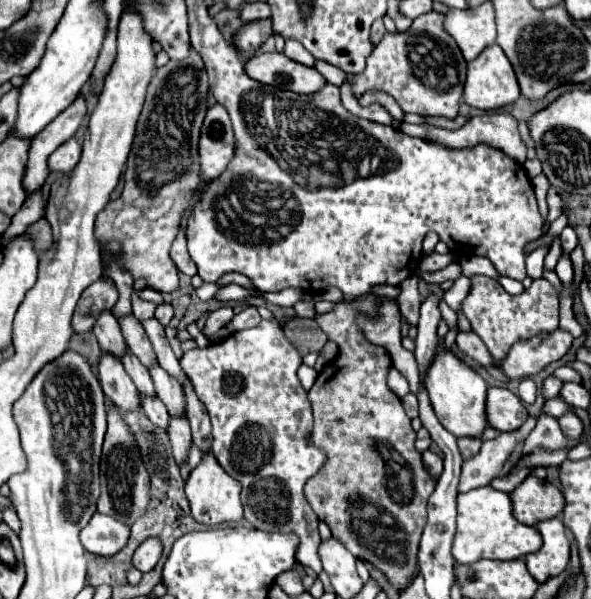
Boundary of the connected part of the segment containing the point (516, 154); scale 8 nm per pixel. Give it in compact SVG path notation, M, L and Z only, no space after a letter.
M486 113L480 117L472 117L460 129L454 129L454 131L434 127L434 125L412 125L412 123L402 123L400 129L406 135L422 137L428 141L440 141L442 145L448 145L448 147L470 147L470 145L478 145L478 143L488 143L488 145L494 145L496 149L502 149L510 157L514 157L514 161L520 161L520 163L526 161L526 145L522 143L522 139L518 135L518 121L508 113L492 113L492 115Z

